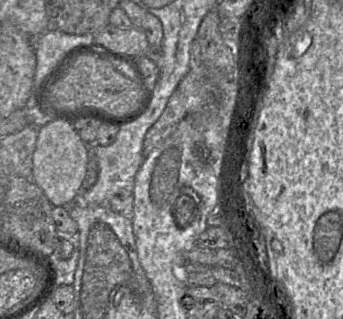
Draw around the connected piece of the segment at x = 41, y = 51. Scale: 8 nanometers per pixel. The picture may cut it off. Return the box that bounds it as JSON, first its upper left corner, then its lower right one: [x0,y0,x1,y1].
[31,29,94,93]

